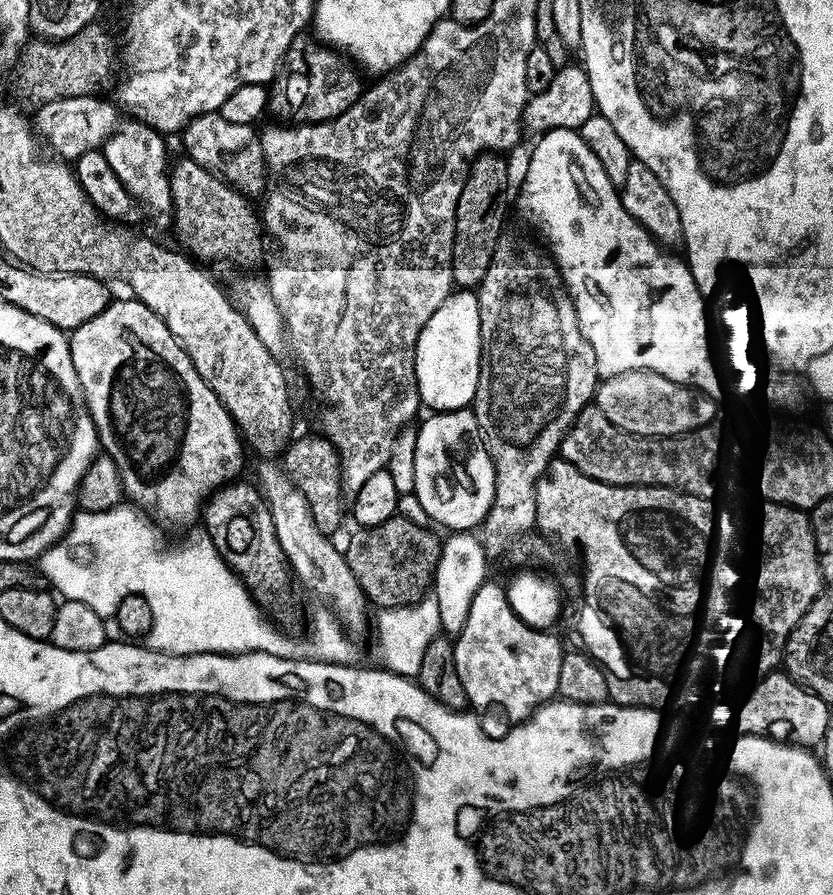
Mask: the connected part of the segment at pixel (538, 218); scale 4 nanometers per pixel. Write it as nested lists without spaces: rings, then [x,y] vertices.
[[[555,128],[543,133],[537,140],[540,141],[533,146],[532,157],[528,160],[528,169],[524,172],[524,185],[520,188],[520,208],[534,223],[540,224],[545,238],[548,239],[549,245],[547,244],[547,247],[550,249],[550,255],[559,266],[560,276],[564,280],[568,292],[572,295],[572,301],[578,314],[578,326],[582,330],[586,342],[590,342],[590,346],[594,350],[597,373],[604,378],[617,376],[623,372],[662,374],[666,378],[670,378],[670,382],[687,384],[693,389],[703,392],[704,395],[711,396],[717,402],[723,401],[723,396],[748,396],[756,387],[757,391],[761,387],[762,379],[760,380],[760,364],[756,361],[755,354],[752,353],[752,344],[754,348],[753,333],[751,331],[748,331],[749,333],[728,332],[721,338],[720,345],[716,348],[716,336],[712,333],[711,322],[708,321],[707,306],[709,307],[709,305],[706,303],[705,296],[698,290],[687,263],[681,257],[679,260],[678,257],[671,256],[668,253],[671,251],[665,250],[657,244],[655,238],[637,220],[630,218],[630,214],[626,214],[620,201],[617,185],[612,184],[610,178],[606,178],[606,170],[602,170],[602,162],[598,162],[598,158],[594,158],[594,154],[590,154],[590,146],[586,146],[586,142],[582,142],[579,131],[575,128]]]

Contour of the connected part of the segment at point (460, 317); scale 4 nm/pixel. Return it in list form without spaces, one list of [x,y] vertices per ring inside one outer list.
[[[454,290],[430,314],[416,343],[416,381],[425,409],[453,412],[471,405],[480,373],[480,311],[472,290]]]

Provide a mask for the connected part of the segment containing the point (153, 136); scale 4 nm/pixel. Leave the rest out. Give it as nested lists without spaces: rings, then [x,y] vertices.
[[[132,118],[129,124],[121,123],[116,131],[104,141],[102,151],[110,170],[122,182],[122,186],[131,194],[133,201],[140,204],[152,215],[158,227],[164,228],[173,223],[172,218],[172,182],[170,179],[170,159],[165,137],[149,124],[141,124]]]

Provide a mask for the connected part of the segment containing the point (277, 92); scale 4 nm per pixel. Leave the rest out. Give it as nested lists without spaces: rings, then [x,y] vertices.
[[[301,34],[294,38],[294,42],[290,42],[284,63],[270,85],[267,111],[280,119],[277,121],[291,122],[293,125],[321,124],[350,110],[350,106],[354,106],[354,102],[358,102],[362,95],[361,73],[354,67],[353,61],[309,36]]]

